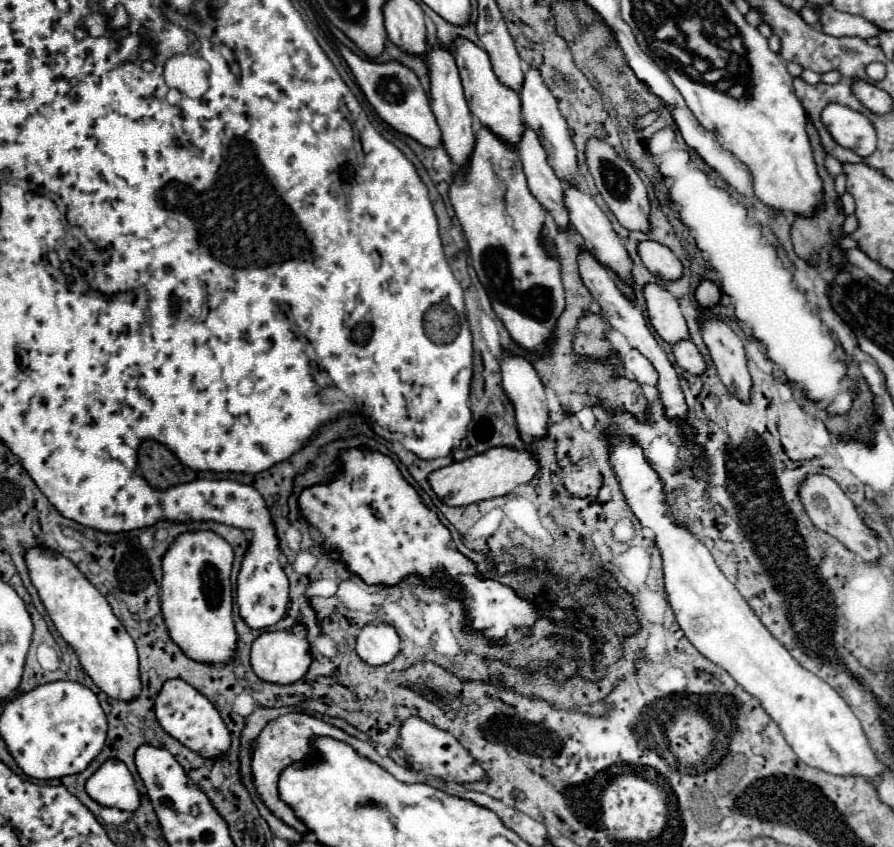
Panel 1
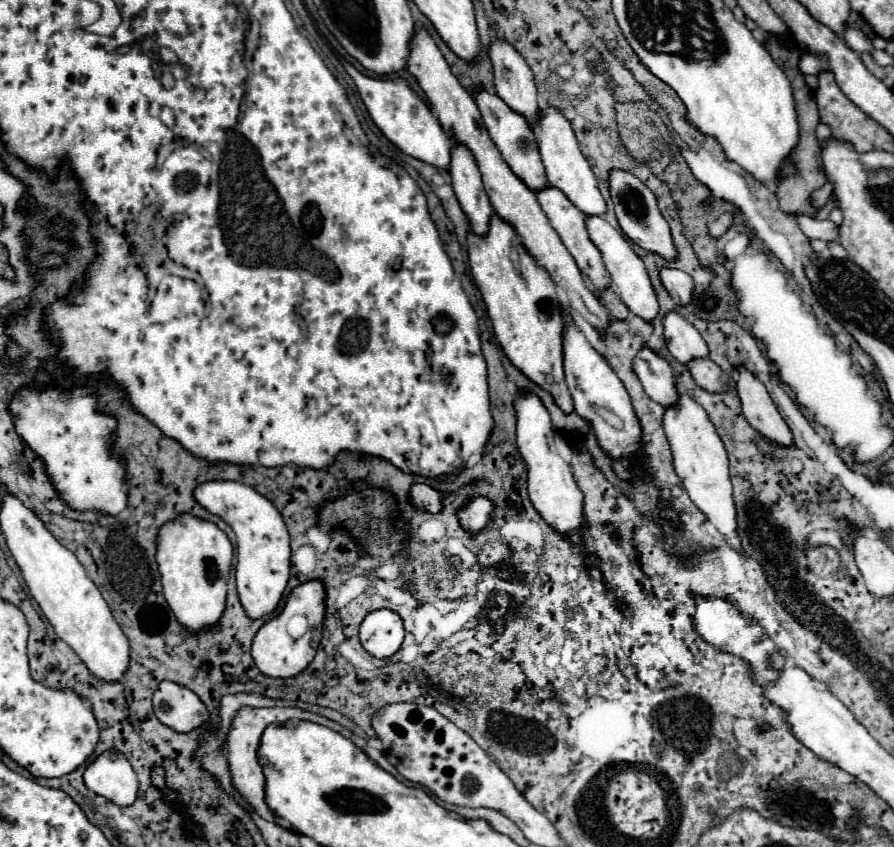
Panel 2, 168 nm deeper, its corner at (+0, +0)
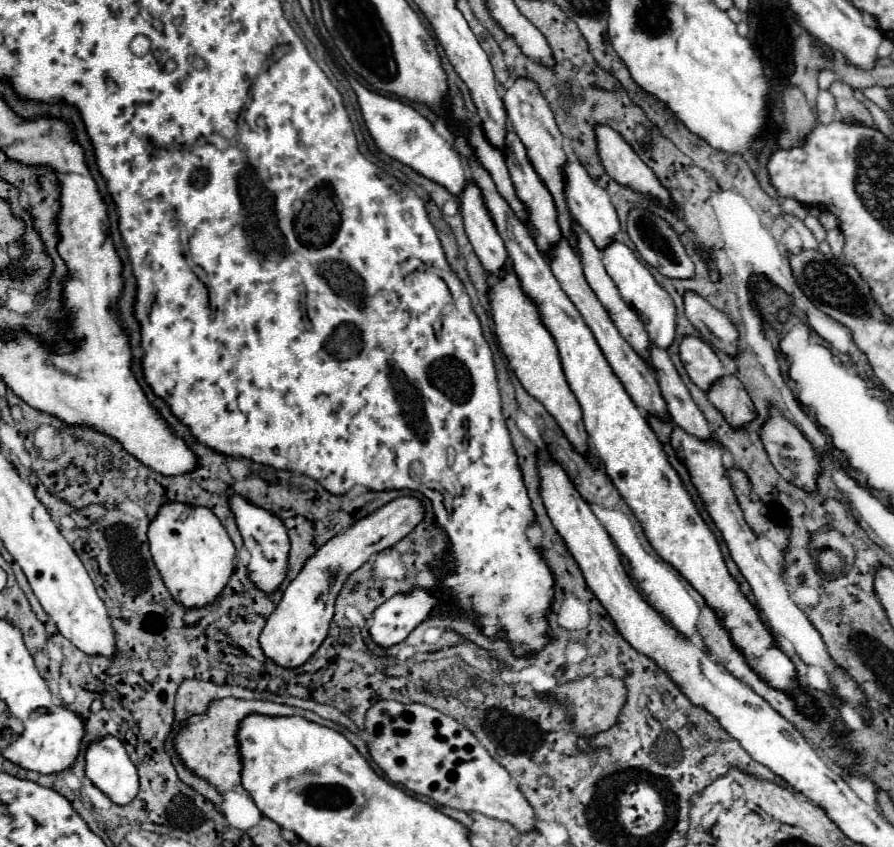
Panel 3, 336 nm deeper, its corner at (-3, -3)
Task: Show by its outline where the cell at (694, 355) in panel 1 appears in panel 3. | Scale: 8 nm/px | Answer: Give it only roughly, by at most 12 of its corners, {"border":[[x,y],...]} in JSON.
{"border":[[732,375],[708,399],[738,429],[756,417],[750,395]]}

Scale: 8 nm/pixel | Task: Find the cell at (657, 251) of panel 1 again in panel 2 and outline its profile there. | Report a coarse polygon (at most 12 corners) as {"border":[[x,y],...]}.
{"border":[[659,268],[665,290],[677,304],[689,304],[693,280],[687,272]]}

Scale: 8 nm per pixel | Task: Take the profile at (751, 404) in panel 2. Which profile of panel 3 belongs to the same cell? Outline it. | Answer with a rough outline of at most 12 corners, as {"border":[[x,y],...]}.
{"border":[[776,409],[760,433],[776,471],[814,493],[822,459]]}

